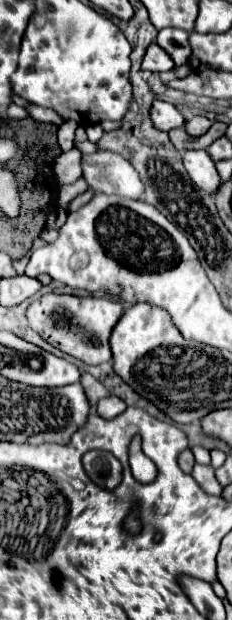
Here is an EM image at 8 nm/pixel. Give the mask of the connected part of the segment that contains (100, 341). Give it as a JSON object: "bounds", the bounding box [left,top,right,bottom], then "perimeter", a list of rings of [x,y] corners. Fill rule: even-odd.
{"bounds":[27,293,123,365],"perimeter":[[[47,293],[33,301],[27,309],[29,327],[37,331],[47,343],[81,359],[87,365],[99,365],[113,359],[109,337],[113,327],[123,315],[123,305],[107,297],[77,297],[77,295],[57,295]]]}

